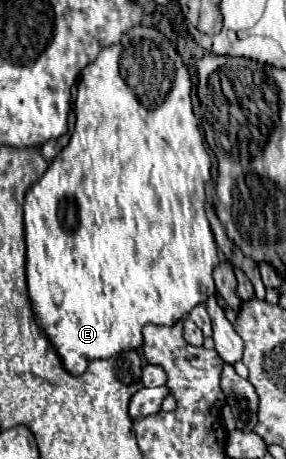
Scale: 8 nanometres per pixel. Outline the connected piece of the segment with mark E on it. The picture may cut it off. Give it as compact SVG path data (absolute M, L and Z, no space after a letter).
M145 26L131 28L119 44L103 48L97 60L83 68L77 82L77 90L79 90L75 100L77 122L69 146L61 150L59 160L55 156L47 172L25 194L25 270L31 310L41 332L47 336L53 350L59 354L63 368L73 376L81 376L89 366L89 360L111 358L119 352L141 348L143 346L141 328L145 324L155 322L155 324L169 326L175 324L179 318L187 316L197 304L205 302L205 296L215 294L211 272L219 264L213 232L205 216L205 182L211 178L211 158L203 146L203 136L199 132L197 116L193 114L189 72L177 50L169 44L169 40L155 28L145 28Z

